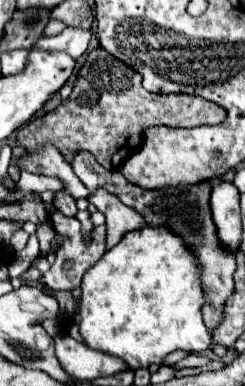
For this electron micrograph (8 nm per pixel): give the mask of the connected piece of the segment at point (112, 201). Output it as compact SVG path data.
M96 191L96 193L90 193L88 201L92 205L96 205L96 209L100 213L104 213L106 217L106 247L110 249L112 245L116 245L124 233L128 231L134 231L134 229L142 229L146 223L144 223L144 217L140 217L140 213L136 213L134 209L130 209L128 205L124 205L116 195L108 193L108 191Z

